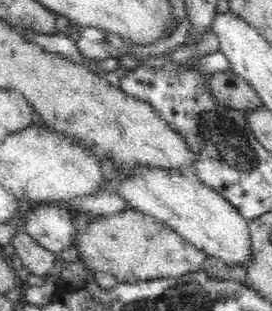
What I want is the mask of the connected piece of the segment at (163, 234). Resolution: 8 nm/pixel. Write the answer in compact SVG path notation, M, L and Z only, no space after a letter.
M123 209L113 214L97 215L92 222L77 228L74 240L79 256L93 272L111 272L116 282L137 282L155 277L180 277L203 268L207 254L185 242L174 230L149 214Z

